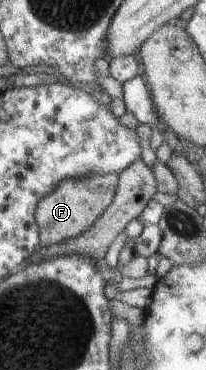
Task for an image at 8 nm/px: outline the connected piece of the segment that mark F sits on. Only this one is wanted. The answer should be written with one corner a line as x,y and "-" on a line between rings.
94,173
77,179
59,180
52,192
46,193
35,206
34,218
39,228
38,247
47,247
83,233
112,202
118,174

